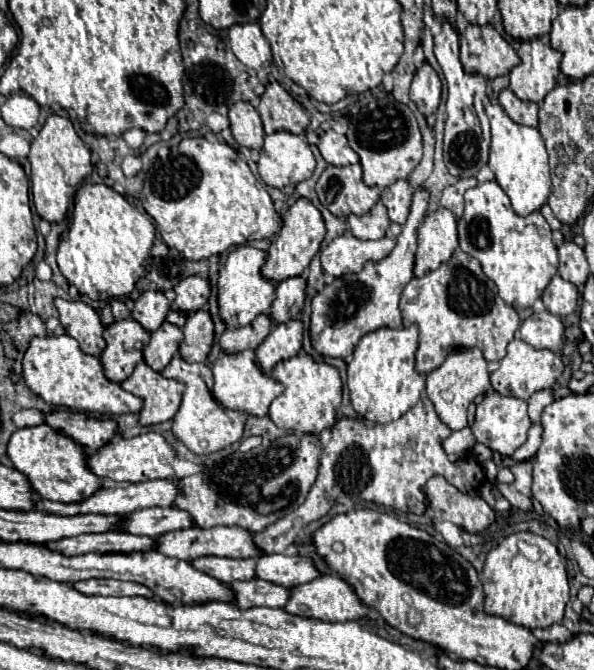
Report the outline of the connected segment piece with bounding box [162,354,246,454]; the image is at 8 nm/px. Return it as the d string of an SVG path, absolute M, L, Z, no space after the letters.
M174 354L172 362L162 370L162 376L182 380L186 384L182 406L174 416L172 432L176 434L178 440L182 440L194 454L212 454L218 452L234 442L238 442L244 436L244 426L246 426L246 414L242 410L230 410L222 406L214 396L212 396L212 370L208 364L202 362L186 362L180 354Z

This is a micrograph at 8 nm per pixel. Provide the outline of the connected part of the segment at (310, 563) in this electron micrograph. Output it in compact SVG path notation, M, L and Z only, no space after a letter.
M266 554L258 558L256 578L294 588L312 582L320 576L314 560L308 556L286 556L286 554Z

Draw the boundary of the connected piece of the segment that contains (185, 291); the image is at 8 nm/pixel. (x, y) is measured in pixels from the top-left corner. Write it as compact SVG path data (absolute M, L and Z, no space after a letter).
M188 276L178 286L174 286L176 298L172 308L184 314L192 314L200 310L210 298L210 282L206 276Z

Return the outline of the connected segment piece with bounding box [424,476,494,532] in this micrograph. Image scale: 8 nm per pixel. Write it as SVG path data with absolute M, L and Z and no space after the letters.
M442 476L428 480L424 492L430 498L428 508L434 510L434 522L450 521L468 532L482 532L494 520L494 510L482 500L480 492L476 496L464 494Z

